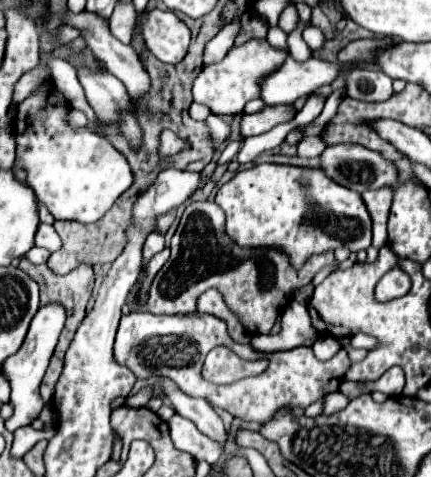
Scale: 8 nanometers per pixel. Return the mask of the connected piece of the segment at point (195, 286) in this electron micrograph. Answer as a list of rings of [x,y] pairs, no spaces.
[[[195,201],[185,207],[171,241],[171,257],[155,275],[147,299],[147,311],[155,315],[175,315],[195,311],[197,297],[209,287],[217,289],[229,309],[239,317],[249,335],[269,333],[275,319],[291,303],[293,289],[311,283],[327,265],[335,263],[333,253],[317,255],[301,271],[293,271],[285,255],[273,249],[243,249],[225,235],[223,211],[209,201]]]

